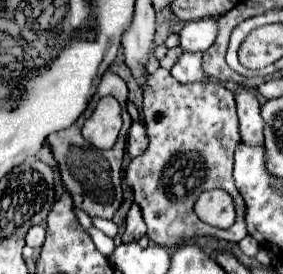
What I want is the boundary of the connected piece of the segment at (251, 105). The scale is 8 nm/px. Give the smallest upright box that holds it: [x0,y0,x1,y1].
[236,88,264,146]

